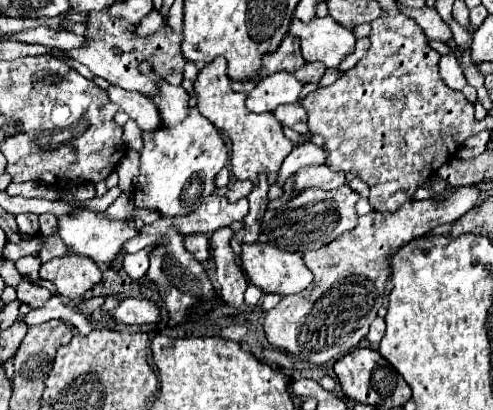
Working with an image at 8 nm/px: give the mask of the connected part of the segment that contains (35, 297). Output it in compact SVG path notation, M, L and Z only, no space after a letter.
M23 277L21 283L17 285L17 295L21 303L29 303L31 307L41 307L51 297L51 293L45 287L31 283L27 277Z

